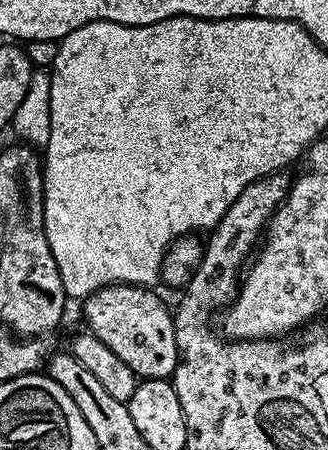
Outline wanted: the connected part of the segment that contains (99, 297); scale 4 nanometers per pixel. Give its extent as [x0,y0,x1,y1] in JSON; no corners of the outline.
[82,285,178,381]

